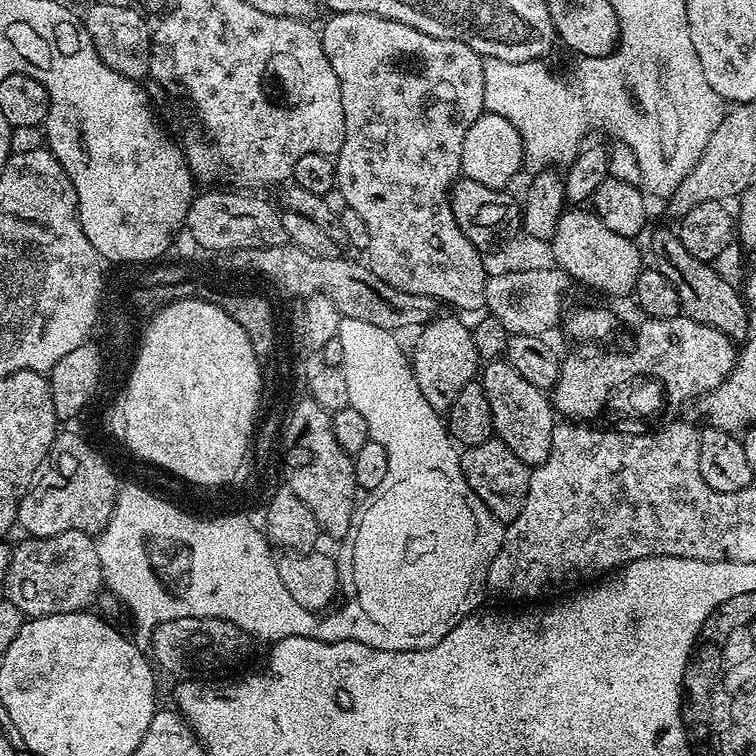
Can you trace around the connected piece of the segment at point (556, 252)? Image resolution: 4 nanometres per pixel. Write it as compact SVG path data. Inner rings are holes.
M580 206L564 210L557 220L556 229L550 241L555 267L560 268L573 281L585 284L588 288L597 288L608 296L624 296L636 287L642 263L637 241L631 236L614 234L596 217L595 212Z

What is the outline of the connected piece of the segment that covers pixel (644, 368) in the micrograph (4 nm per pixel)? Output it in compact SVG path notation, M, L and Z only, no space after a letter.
M679 314L674 317L670 317L668 320L660 320L660 319L645 319L645 324L641 326L640 329L636 332L636 337L632 340L632 348L628 348L625 352L572 352L569 356L565 355L563 359L560 361L560 377L558 378L558 382L556 383L556 387L554 391L551 393L550 399L554 405L555 411L557 413L565 412L565 417L575 418L580 422L588 422L591 421L591 416L596 416L600 411L604 408L604 403L606 405L610 400L610 393L608 391L611 388L613 390L619 389L621 386L627 385L629 382L632 382L637 379L639 376L646 377L655 377L657 380L660 380L661 383L664 384L664 390L669 401L680 404L683 400L691 401L693 398L699 397L701 395L702 390L707 390L710 388L717 388L721 382L727 380L728 376L732 372L732 367L736 365L736 357L738 355L737 345L732 341L732 339L726 334L722 334L718 330L714 330L710 326L706 326L705 324L699 324L698 322L694 322L689 316Z

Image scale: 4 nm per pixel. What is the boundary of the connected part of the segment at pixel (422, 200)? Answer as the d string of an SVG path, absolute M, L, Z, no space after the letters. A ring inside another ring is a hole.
M338 12L329 15L324 24L324 32L319 33L326 58L330 66L334 66L334 74L338 74L338 86L342 98L342 114L344 115L344 141L334 159L336 162L336 187L342 190L348 206L358 213L370 229L370 246L366 250L366 263L373 274L382 278L390 286L398 290L406 290L410 294L431 296L437 302L445 300L453 304L461 313L479 313L484 308L484 260L481 249L462 234L458 222L454 218L454 210L450 193L452 185L461 175L462 142L466 138L466 130L485 111L484 107L484 60L470 46L457 40L434 38L430 34L422 34L422 30L414 30L414 26L406 26L397 20L387 20L369 12Z

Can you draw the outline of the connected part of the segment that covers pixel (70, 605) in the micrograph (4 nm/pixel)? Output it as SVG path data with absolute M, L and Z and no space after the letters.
M66 530L53 536L33 536L24 538L20 545L12 548L8 572L2 578L6 598L24 612L25 617L57 616L67 612L83 612L91 609L96 595L102 590L102 573L98 562L96 540L87 532Z

